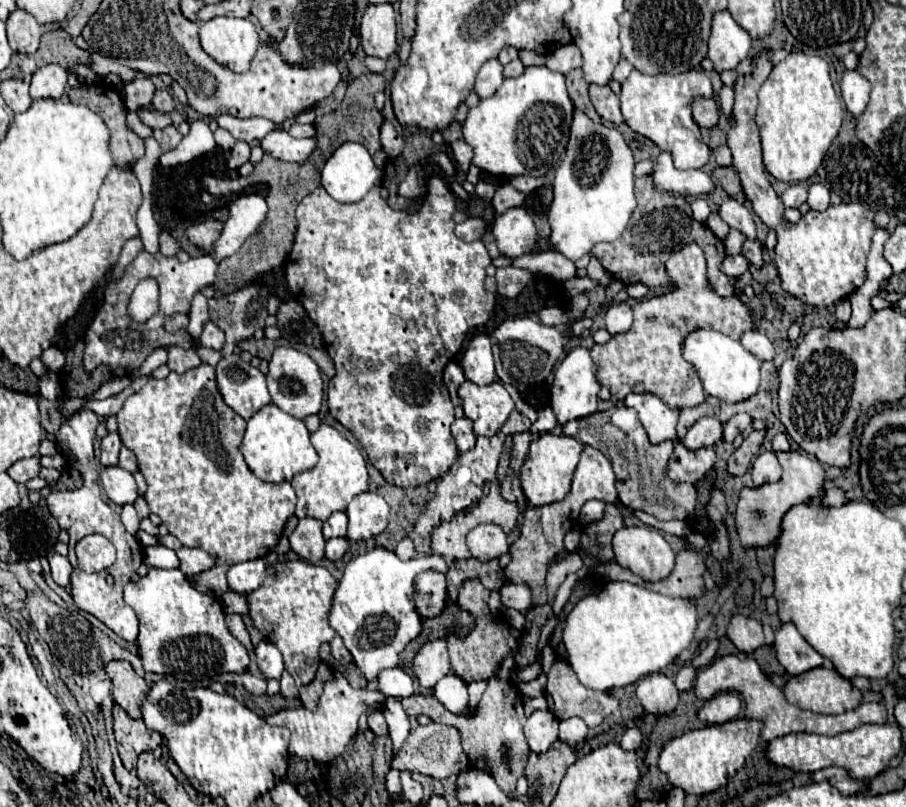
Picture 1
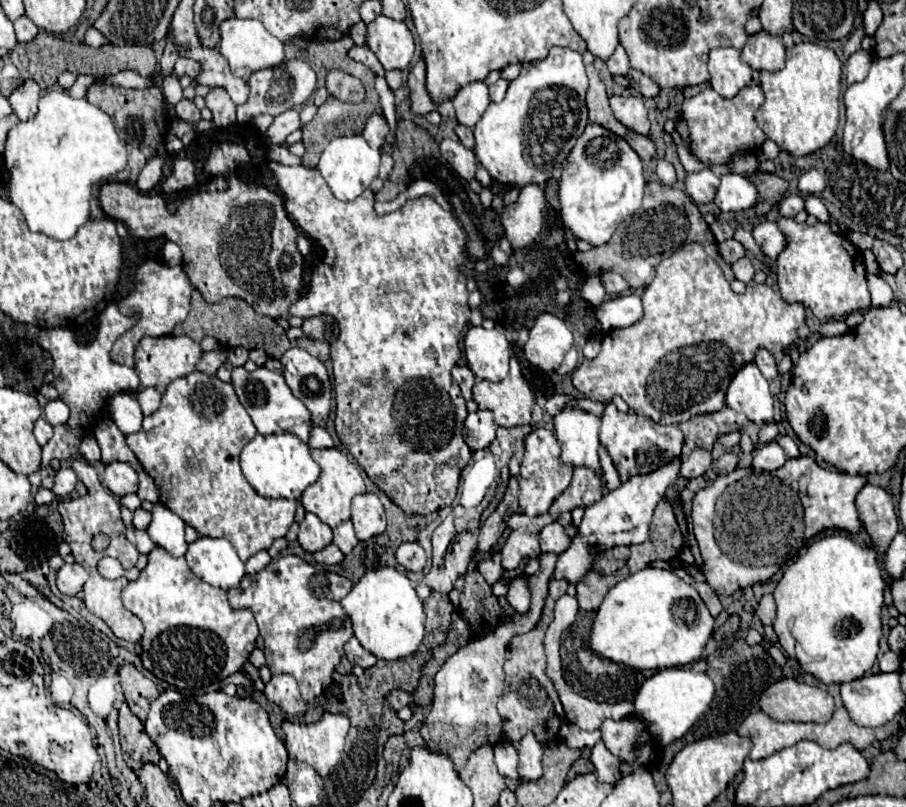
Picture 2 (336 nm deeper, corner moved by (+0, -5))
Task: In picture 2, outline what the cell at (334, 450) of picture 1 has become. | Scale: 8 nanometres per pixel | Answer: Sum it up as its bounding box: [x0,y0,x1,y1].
[300,447,366,529]

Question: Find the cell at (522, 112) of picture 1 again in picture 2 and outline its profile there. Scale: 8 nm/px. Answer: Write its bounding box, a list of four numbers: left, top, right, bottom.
[474,47,588,185]

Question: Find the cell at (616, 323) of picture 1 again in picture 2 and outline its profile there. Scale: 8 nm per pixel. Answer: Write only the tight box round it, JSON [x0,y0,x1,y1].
[596,295,642,331]

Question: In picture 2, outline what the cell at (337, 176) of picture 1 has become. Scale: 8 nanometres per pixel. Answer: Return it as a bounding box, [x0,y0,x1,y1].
[316,135,380,201]

